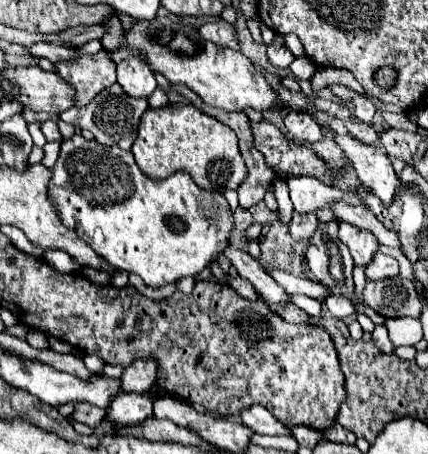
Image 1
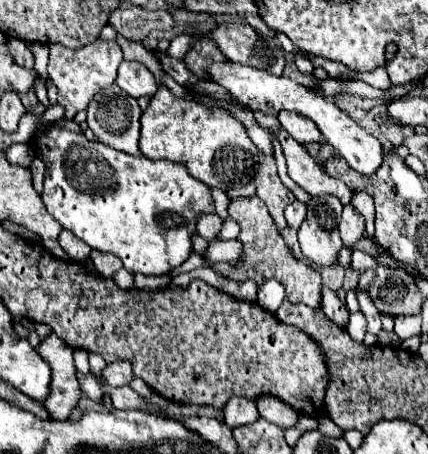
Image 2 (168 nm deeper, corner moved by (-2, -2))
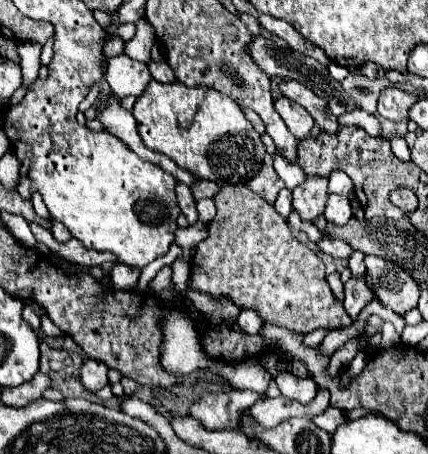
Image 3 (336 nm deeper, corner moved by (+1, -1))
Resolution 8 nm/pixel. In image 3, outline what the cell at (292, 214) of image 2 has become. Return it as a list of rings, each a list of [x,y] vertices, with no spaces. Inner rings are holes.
[[[283,188],[279,194],[277,194],[277,200],[273,202],[273,208],[285,218],[285,216],[289,216],[289,212],[293,210],[293,206],[291,206],[291,190],[289,188]]]

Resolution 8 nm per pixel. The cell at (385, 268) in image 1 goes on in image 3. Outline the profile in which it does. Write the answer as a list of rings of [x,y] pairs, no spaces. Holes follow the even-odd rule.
[[[321,238],[317,242],[317,248],[325,254],[331,254],[331,256],[339,256],[339,258],[349,258],[351,256],[351,246],[343,240],[335,240],[335,238]]]

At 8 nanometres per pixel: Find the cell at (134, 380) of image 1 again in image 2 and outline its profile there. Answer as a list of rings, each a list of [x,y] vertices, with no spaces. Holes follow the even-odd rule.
[[[116,361],[110,363],[104,371],[102,377],[108,381],[108,385],[112,387],[124,387],[130,385],[130,381],[134,379],[134,371],[132,371],[132,363],[128,361]]]

